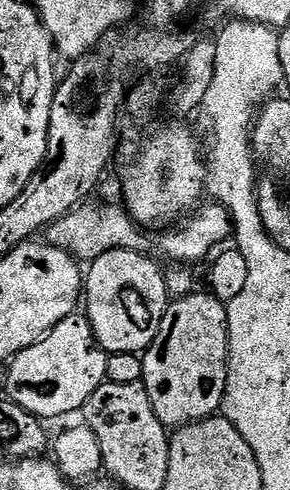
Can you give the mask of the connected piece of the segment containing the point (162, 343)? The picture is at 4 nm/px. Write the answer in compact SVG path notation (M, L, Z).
M194 292L185 299L170 301L162 323L159 324L158 334L154 338L154 342L149 346L143 354L141 363L143 364L143 376L141 381L145 383L147 388L147 396L151 396L151 408L155 408L155 416L159 416L159 420L167 428L180 428L189 426L193 422L202 422L205 418L214 417L222 409L225 400L225 389L227 388L227 372L229 371L229 321L227 320L226 303L219 301L212 292Z

